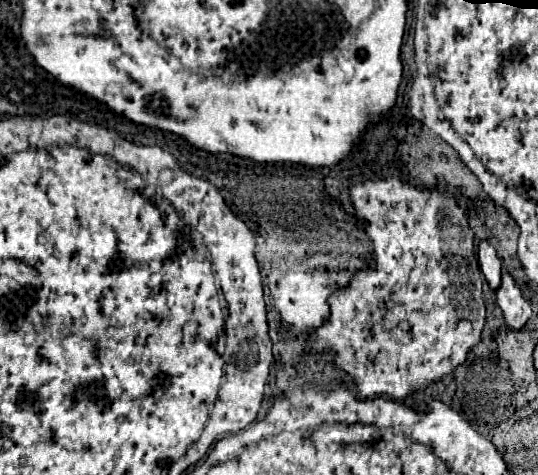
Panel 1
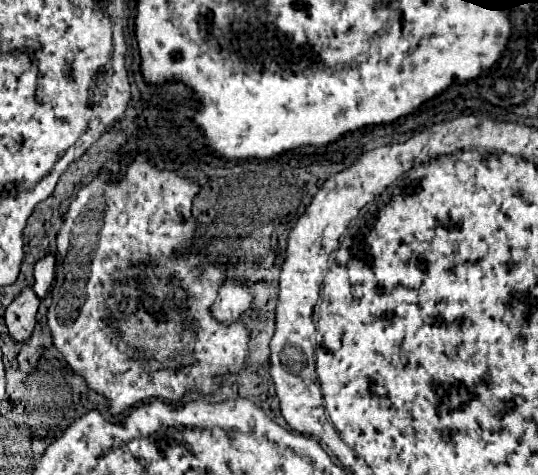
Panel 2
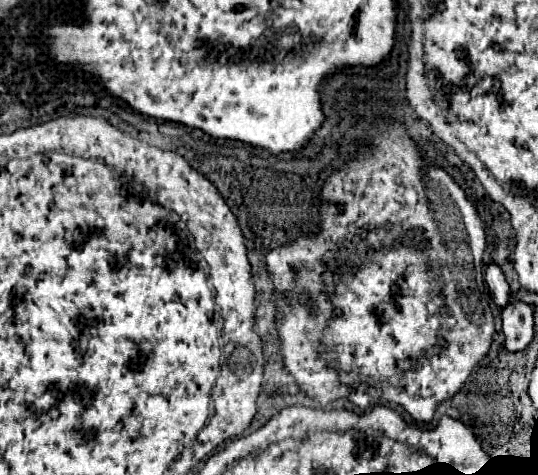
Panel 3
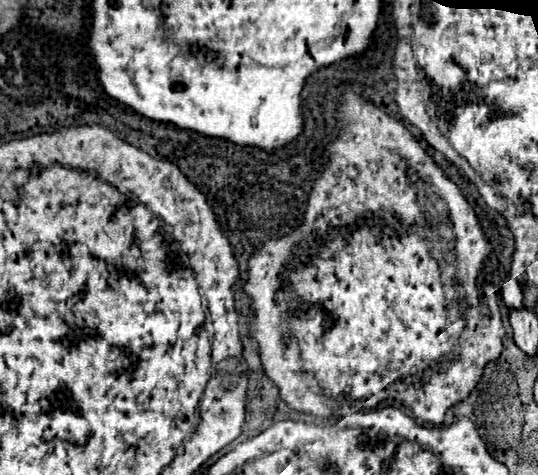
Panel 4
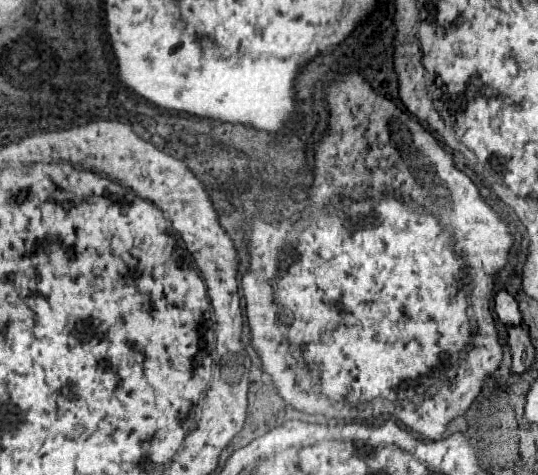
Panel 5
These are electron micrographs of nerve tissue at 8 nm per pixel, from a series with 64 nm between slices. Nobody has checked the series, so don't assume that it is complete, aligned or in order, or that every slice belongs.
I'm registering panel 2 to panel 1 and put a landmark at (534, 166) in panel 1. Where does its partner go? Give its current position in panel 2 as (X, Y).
(3, 166)

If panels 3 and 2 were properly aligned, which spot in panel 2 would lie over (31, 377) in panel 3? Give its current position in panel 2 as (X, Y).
(506, 377)

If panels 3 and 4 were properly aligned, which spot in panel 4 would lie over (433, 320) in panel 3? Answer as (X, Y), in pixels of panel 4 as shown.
(426, 327)

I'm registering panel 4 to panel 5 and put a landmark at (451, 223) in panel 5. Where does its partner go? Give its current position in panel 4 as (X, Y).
(444, 230)

